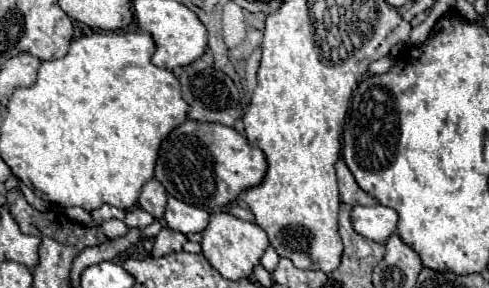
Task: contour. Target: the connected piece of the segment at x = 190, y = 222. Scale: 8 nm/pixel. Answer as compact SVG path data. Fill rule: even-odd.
M169 196L163 220L171 230L177 230L181 234L191 234L191 232L205 230L205 226L209 224L209 214L197 206L189 206Z

